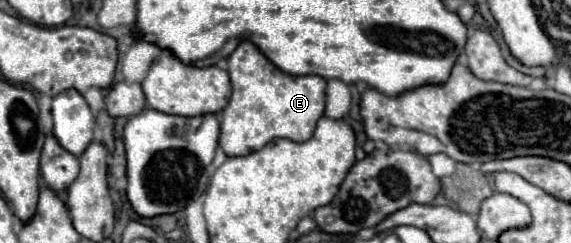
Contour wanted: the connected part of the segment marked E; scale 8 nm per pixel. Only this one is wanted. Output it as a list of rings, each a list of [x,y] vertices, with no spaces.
[[[242,41],[236,51],[228,57],[228,75],[232,81],[232,97],[226,109],[222,111],[220,123],[220,147],[226,155],[248,155],[258,151],[266,143],[274,139],[292,139],[292,141],[308,141],[316,129],[318,119],[324,113],[324,91],[326,79],[318,75],[288,75],[280,71],[252,41]]]

